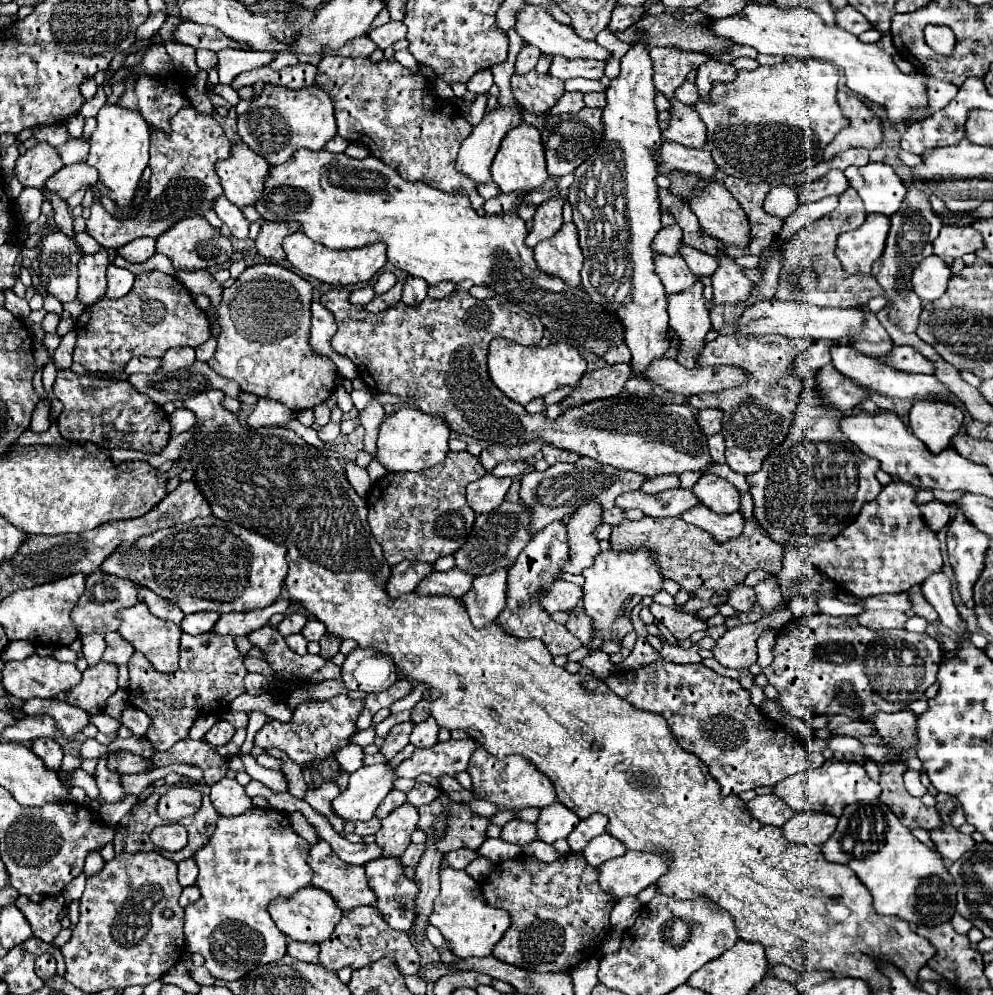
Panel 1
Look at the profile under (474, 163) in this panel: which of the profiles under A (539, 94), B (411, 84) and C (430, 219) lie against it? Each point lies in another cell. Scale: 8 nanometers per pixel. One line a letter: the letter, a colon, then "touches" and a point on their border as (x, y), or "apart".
A: touches (521, 105)
B: touches (456, 159)
C: apart

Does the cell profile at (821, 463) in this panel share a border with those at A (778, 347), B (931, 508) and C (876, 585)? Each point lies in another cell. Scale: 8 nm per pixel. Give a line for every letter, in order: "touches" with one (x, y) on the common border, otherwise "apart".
A: touches (786, 435)
B: apart
C: touches (858, 513)

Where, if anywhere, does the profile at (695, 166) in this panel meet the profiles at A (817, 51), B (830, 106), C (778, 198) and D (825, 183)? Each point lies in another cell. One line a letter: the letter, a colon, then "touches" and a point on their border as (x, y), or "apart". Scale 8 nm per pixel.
A: apart
B: touches (711, 157)
C: apart
D: apart

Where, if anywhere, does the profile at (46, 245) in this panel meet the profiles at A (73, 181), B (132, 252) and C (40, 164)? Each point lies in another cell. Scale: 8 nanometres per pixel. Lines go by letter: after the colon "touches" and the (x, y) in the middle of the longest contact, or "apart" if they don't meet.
A: apart
B: apart
C: apart

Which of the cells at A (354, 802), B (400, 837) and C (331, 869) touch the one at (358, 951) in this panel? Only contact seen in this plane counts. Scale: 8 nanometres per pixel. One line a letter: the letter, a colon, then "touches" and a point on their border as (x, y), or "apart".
A: apart
B: apart
C: touches (359, 906)

